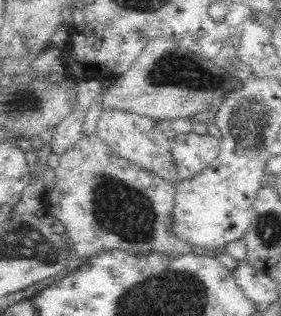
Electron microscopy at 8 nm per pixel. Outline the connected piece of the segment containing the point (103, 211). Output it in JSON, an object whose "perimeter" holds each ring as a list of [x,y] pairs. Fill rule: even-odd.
{"perimeter":[[[91,128],[73,145],[72,150],[60,157],[59,166],[55,168],[55,184],[47,189],[35,189],[31,201],[64,234],[74,263],[107,250],[144,256],[161,253],[171,257],[181,257],[187,252],[189,255],[217,257],[224,251],[239,251],[238,246],[218,248],[193,245],[173,233],[173,212],[178,194],[176,184],[126,158],[115,156]]]}

